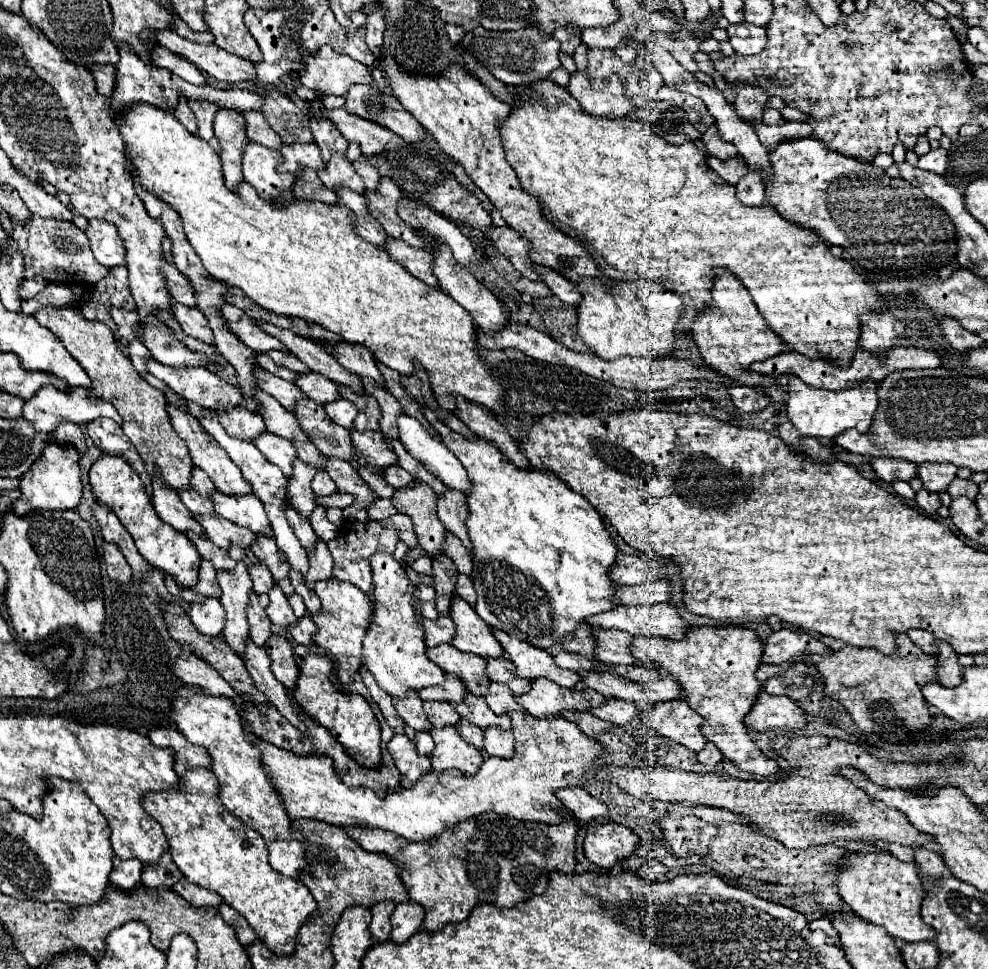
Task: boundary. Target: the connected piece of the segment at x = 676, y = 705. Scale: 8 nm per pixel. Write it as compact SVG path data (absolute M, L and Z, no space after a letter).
M684 700L660 702L642 714L642 724L646 728L694 752L702 750L706 742L704 734L700 732L702 722L704 718L700 718L700 714L696 714Z

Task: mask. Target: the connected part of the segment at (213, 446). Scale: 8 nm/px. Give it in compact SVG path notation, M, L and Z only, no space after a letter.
M166 400L166 410L168 410L168 414L170 414L172 428L174 428L176 434L186 442L188 452L190 452L190 456L192 456L192 462L194 462L198 468L202 468L202 470L210 476L210 480L214 482L214 486L216 486L220 492L224 492L224 494L250 494L250 484L242 478L240 468L228 458L228 454L218 446L218 442L200 426L200 422L198 422L192 414L180 410L176 404L172 404L172 402L168 402L168 400Z

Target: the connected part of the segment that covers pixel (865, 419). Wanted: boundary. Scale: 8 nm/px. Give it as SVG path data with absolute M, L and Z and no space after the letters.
M790 376L788 380L786 414L802 436L834 438L848 428L856 428L858 432L868 432L876 408L878 408L878 396L874 384L868 388L866 382L858 382L852 388L830 392L830 390L814 390L794 376Z

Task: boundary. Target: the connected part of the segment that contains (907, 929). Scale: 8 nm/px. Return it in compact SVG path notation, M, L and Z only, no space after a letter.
M874 850L848 852L836 866L842 868L836 878L838 894L860 918L876 926L884 926L888 934L892 934L892 938L900 938L904 942L922 942L936 938L936 932L920 918L924 888L914 862L902 862L888 850Z

